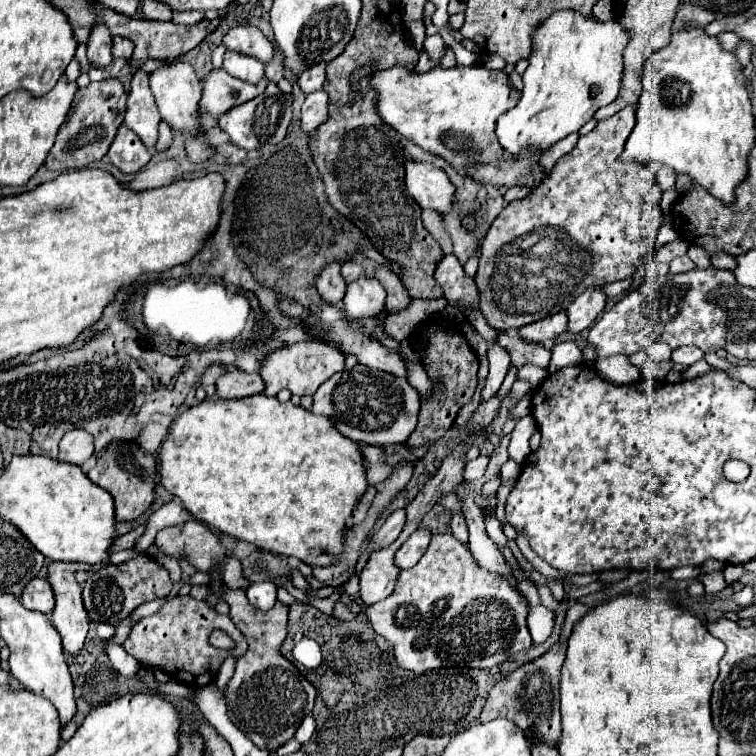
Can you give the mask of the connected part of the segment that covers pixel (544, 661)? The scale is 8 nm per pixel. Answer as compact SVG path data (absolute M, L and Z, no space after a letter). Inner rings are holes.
M554 645L548 653L538 657L536 661L530 661L528 665L518 667L514 673L498 681L486 699L486 707L480 715L480 721L486 723L490 719L506 717L514 721L518 727L522 727L526 735L536 733L538 737L556 745L560 739L560 725L562 725L558 681L560 681L560 667L564 663L564 651L566 651L566 645ZM528 727L534 727L534 729L528 729Z

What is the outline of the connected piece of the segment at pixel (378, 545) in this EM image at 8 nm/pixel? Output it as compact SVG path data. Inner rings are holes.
M396 509L394 513L390 513L388 519L384 521L384 525L376 533L372 533L372 537L368 539L368 551L372 553L372 551L384 549L390 543L394 543L394 539L400 535L400 531L404 527L404 519L406 519L404 509Z

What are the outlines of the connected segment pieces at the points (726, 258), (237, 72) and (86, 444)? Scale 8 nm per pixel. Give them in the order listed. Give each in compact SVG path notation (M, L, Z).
M718 251L718 253L714 253L712 255L712 265L716 267L716 269L734 269L736 267L736 257L732 257L730 253L722 253L722 251Z
M226 51L224 55L224 69L246 83L256 85L264 77L264 65L258 59L250 59L248 55L238 55L234 51Z
M72 429L60 441L58 459L72 465L84 465L84 461L90 459L92 453L94 453L92 435L82 429Z

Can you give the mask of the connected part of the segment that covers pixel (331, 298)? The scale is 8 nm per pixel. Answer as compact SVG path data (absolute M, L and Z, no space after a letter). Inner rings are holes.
M330 263L316 279L316 287L318 287L318 293L320 297L326 301L326 303L332 303L332 305L338 305L342 299L344 299L344 293L346 293L346 283L340 275L340 263Z

